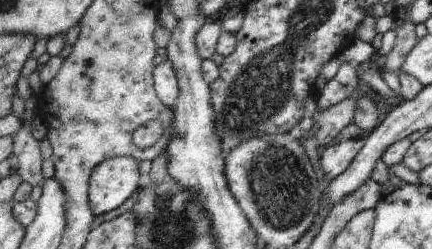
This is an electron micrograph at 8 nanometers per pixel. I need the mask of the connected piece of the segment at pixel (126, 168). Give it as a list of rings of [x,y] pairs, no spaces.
[[[133,156],[103,162],[90,181],[90,200],[96,215],[121,208],[141,186],[139,160]]]

